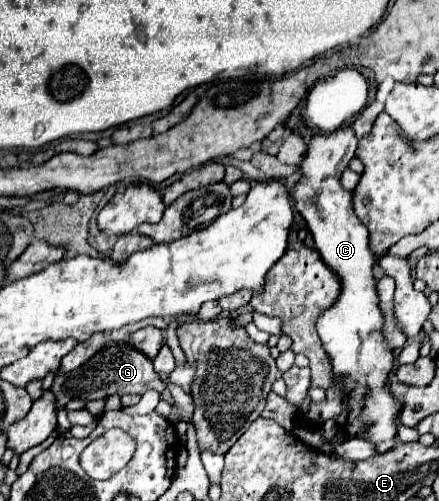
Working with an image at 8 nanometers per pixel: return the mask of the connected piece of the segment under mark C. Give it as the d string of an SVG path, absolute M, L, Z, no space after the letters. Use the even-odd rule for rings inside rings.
M352 127L338 129L334 133L318 133L310 139L306 155L300 163L300 181L292 191L294 205L304 217L314 245L320 251L322 259L334 269L342 281L342 293L336 303L326 309L316 323L318 335L324 343L328 357L332 359L334 373L344 379L340 387L330 387L326 391L326 401L312 403L308 413L302 417L310 425L322 425L326 419L336 417L338 425L346 431L352 431L350 417L354 419L354 433L348 437L362 437L376 443L378 453L386 453L394 447L396 437L396 415L400 403L390 395L386 387L386 377L394 365L392 349L388 349L382 337L382 313L378 307L374 263L376 257L368 249L368 231L354 215L352 193L342 189L340 175L348 167L350 159L356 153L358 139Z

